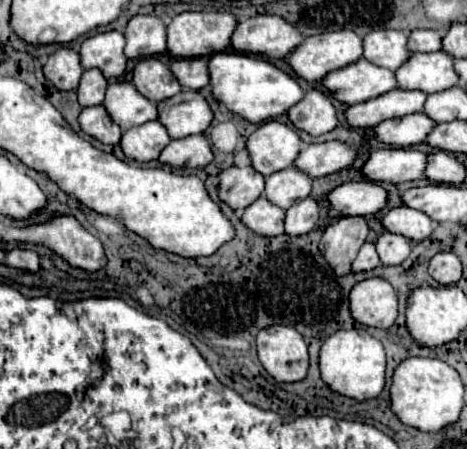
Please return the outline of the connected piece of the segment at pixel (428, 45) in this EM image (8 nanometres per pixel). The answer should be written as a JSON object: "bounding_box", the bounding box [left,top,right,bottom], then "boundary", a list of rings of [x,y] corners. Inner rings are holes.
{"bounding_box":[410,29,442,51],"boundary":[[[418,29],[410,33],[410,49],[416,51],[440,51],[442,49],[442,35],[432,29]]]}

